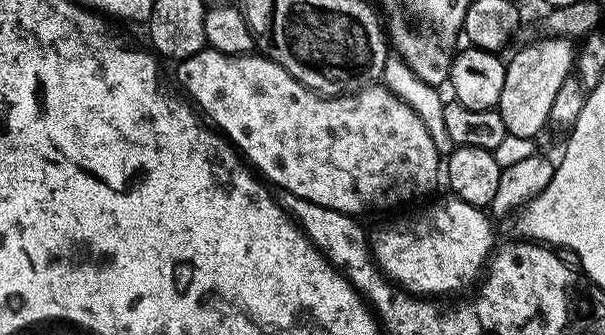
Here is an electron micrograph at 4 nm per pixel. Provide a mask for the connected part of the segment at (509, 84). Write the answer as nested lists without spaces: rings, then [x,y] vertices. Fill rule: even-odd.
[[[542,37],[521,47],[509,58],[505,88],[501,88],[501,100],[497,107],[501,120],[505,120],[508,134],[534,140],[539,138],[543,125],[546,127],[551,121],[549,108],[553,108],[553,100],[557,97],[561,84],[572,77],[577,53],[576,47],[566,38]]]

